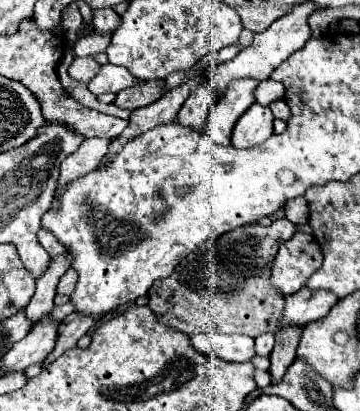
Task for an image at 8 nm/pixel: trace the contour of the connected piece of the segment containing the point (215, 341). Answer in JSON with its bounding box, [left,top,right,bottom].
[189,334,255,362]

